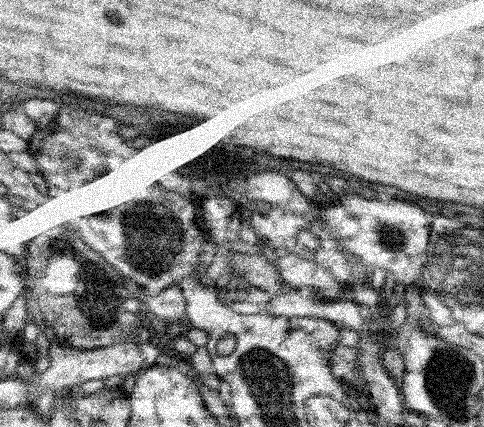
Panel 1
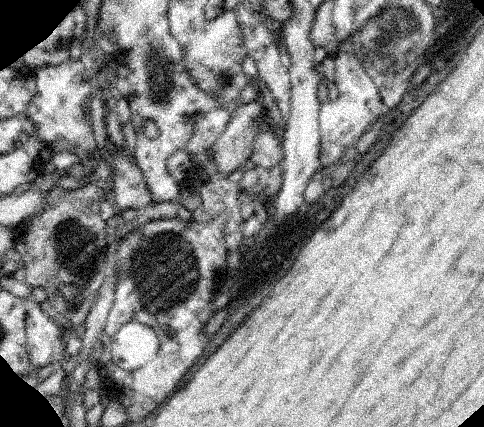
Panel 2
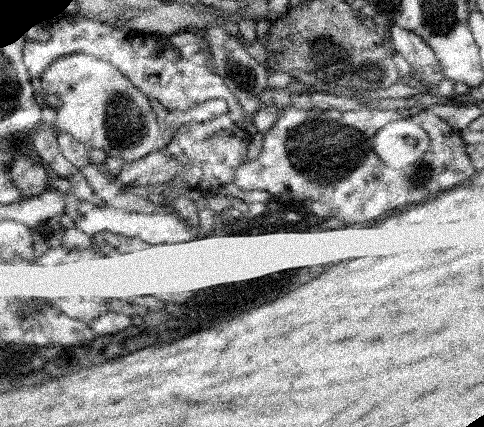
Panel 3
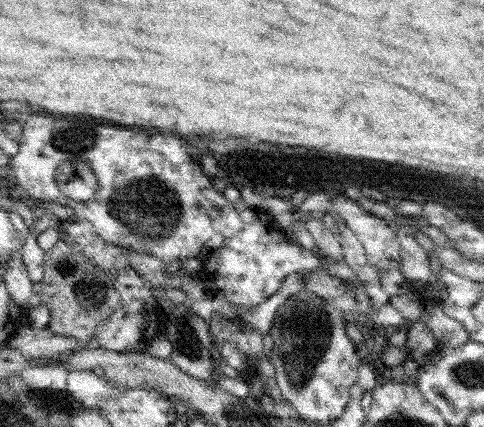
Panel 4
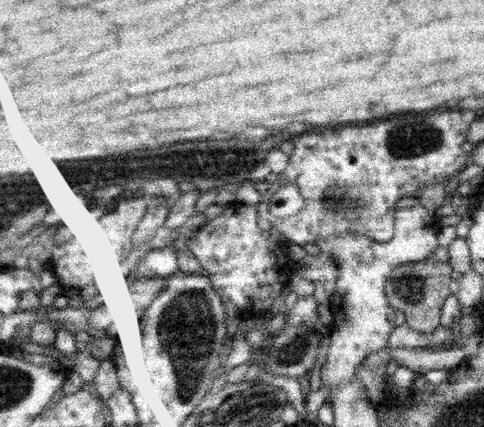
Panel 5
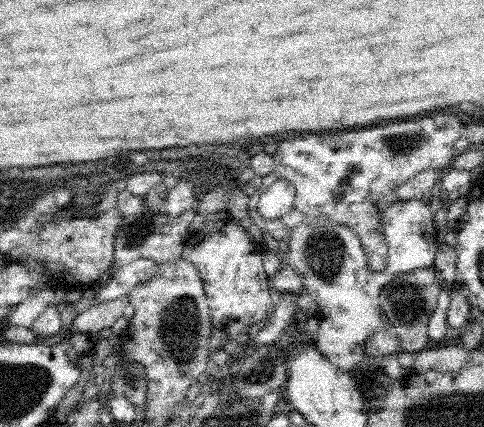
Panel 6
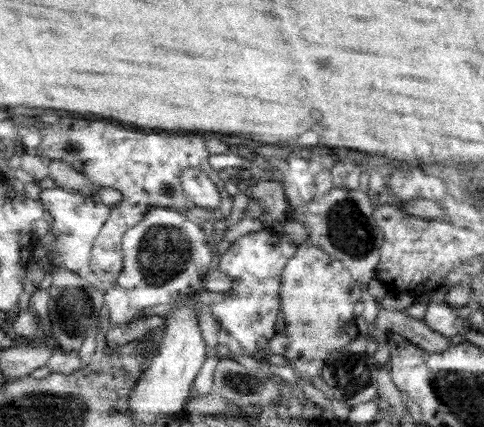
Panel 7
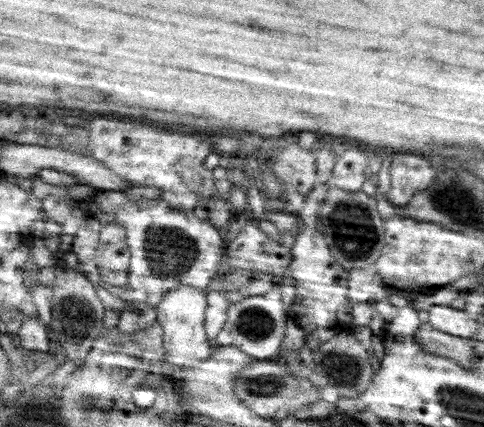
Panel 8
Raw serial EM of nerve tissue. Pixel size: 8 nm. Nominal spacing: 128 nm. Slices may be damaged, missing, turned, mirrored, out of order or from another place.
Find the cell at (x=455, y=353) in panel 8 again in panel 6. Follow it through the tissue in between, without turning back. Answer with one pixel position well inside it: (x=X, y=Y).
(x=98, y=319)

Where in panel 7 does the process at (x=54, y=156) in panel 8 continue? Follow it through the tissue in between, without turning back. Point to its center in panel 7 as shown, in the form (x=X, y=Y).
(x=69, y=178)

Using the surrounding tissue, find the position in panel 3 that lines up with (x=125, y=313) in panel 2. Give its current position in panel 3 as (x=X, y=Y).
(x=376, y=126)

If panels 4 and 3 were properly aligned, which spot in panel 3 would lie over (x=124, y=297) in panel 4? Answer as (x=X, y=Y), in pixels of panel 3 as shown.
(x=299, y=65)

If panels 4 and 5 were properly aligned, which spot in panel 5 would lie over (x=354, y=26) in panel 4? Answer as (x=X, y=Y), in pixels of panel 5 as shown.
(x=137, y=21)

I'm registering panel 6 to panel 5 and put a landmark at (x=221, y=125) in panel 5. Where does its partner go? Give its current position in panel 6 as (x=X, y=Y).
(x=212, y=130)

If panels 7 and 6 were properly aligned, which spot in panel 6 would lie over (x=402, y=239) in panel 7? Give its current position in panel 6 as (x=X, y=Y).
(x=81, y=239)

